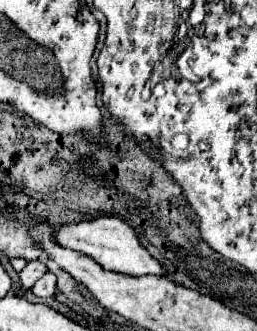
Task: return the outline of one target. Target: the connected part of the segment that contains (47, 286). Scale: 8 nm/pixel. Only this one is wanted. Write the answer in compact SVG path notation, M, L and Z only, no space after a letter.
M47 271L33 287L31 287L33 295L37 297L53 297L55 293L55 275L51 271Z

